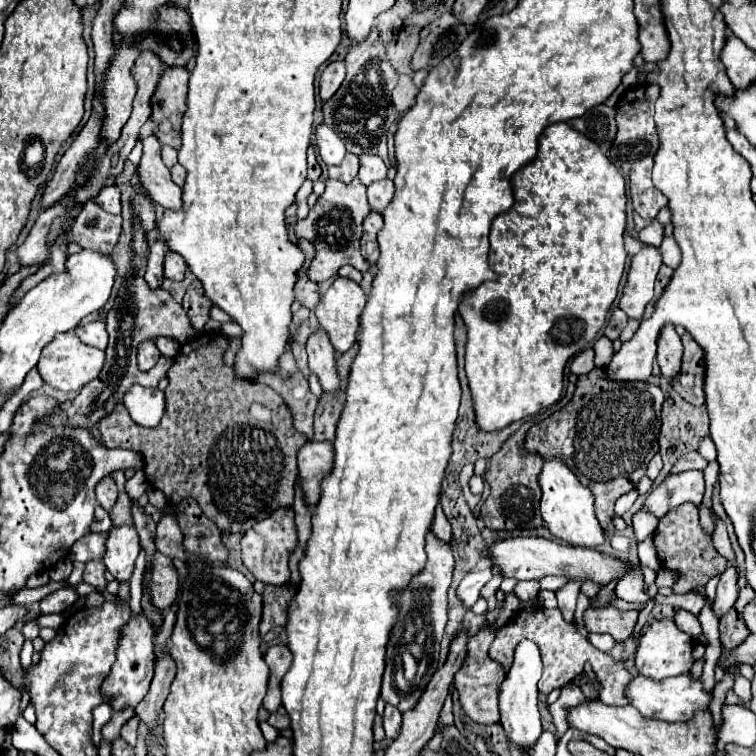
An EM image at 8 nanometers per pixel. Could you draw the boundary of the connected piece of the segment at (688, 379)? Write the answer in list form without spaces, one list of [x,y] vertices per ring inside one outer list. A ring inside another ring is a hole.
[[[685,333],[681,337],[683,341],[683,361],[681,361],[681,373],[671,379],[671,387],[691,405],[705,405],[705,393],[703,393],[703,349],[697,345],[697,341]]]

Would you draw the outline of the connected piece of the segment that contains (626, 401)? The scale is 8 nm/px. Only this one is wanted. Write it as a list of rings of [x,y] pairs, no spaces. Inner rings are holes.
[[[595,367],[593,371],[579,375],[575,397],[551,417],[535,423],[527,435],[527,451],[535,451],[541,457],[561,457],[569,469],[579,477],[579,481],[591,489],[595,495],[595,513],[605,531],[613,531],[611,515],[613,503],[627,491],[635,489],[637,481],[647,473],[647,465],[653,455],[659,451],[657,435],[661,427],[661,405],[663,405],[661,387],[645,381],[605,381],[605,371]]]

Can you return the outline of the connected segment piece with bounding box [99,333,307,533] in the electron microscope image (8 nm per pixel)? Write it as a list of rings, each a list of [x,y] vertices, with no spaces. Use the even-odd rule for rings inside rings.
[[[201,333],[197,339],[179,347],[173,365],[167,373],[169,385],[165,389],[167,407],[161,423],[155,429],[143,429],[135,425],[121,403],[99,421],[105,447],[123,447],[143,455],[147,481],[165,493],[169,503],[179,503],[183,497],[195,497],[201,511],[217,523],[225,533],[243,533],[255,523],[269,517],[279,507],[291,507],[295,497],[297,477],[297,451],[307,443],[307,435],[295,431],[293,417],[285,401],[269,387],[259,387],[251,381],[237,381],[231,367],[223,363],[223,351],[227,349],[225,335]],[[261,403],[269,409],[271,421],[255,421],[251,405]]]

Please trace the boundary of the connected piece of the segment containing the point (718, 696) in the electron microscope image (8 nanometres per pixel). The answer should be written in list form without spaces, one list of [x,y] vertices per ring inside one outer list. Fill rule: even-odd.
[[[725,675],[725,677],[723,677],[723,681],[721,681],[721,683],[717,683],[713,690],[713,699],[710,709],[715,723],[716,735],[718,735],[719,725],[721,724],[721,707],[725,701],[725,693],[727,693],[727,689],[731,689],[731,687],[733,687],[733,679],[731,679],[729,675]]]

